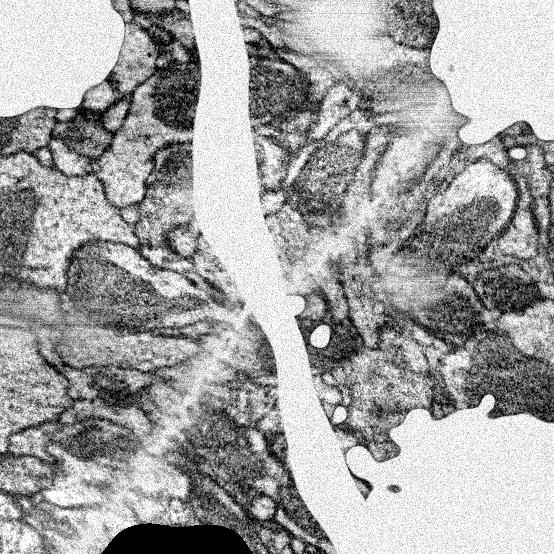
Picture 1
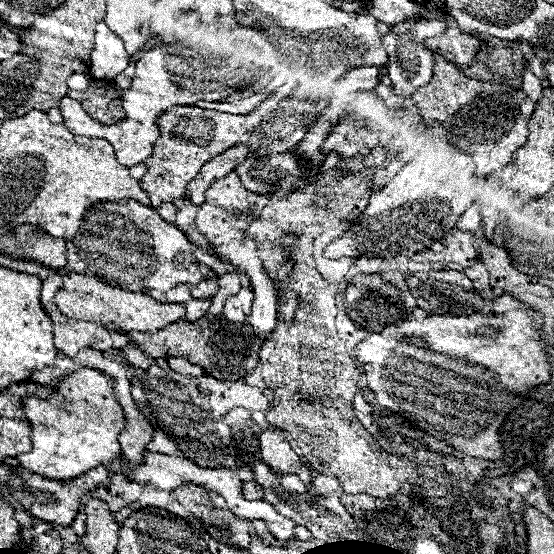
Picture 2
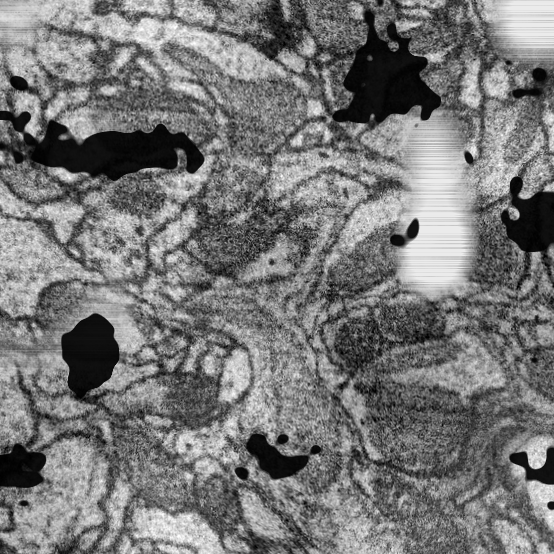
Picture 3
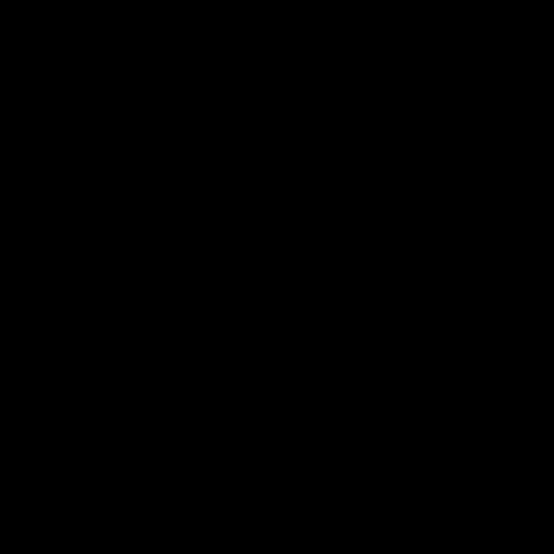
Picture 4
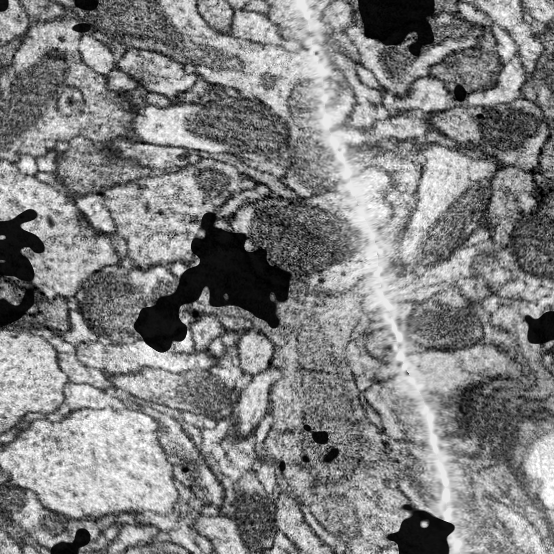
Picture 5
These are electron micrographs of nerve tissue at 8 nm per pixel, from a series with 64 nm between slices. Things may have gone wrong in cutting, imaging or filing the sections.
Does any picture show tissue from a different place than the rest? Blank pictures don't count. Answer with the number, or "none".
none

